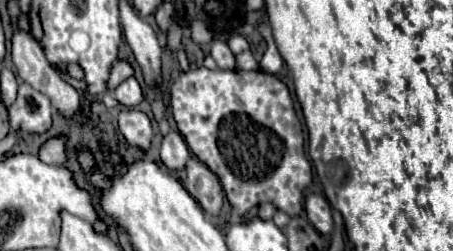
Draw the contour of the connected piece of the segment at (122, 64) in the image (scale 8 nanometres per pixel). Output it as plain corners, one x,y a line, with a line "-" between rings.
117,61
111,69
111,77
109,77
109,89
117,87
121,81
125,81
127,77
133,75
133,67
129,61

